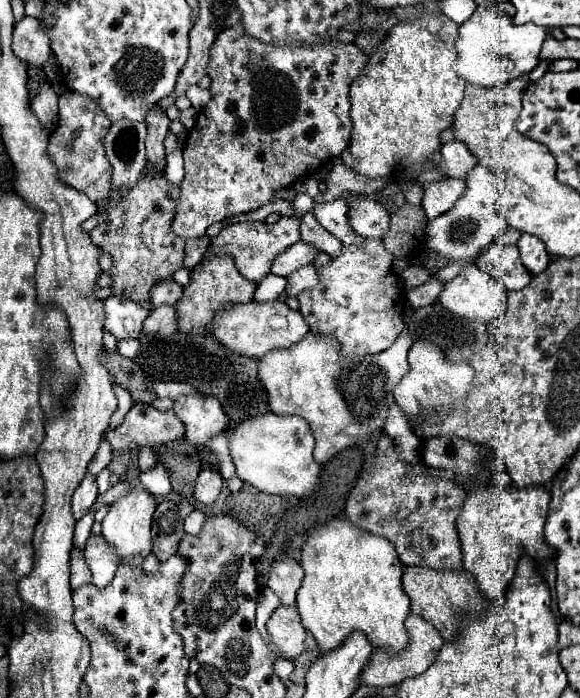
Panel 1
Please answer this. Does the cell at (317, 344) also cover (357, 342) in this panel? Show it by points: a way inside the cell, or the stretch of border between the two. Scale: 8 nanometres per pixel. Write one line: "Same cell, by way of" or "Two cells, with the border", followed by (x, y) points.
Two cells, with the border (310, 332), (332, 335), (341, 344), (342, 354), (350, 358), (352, 356), (381, 353), (381, 351), (389, 349), (397, 340), (397, 337)

